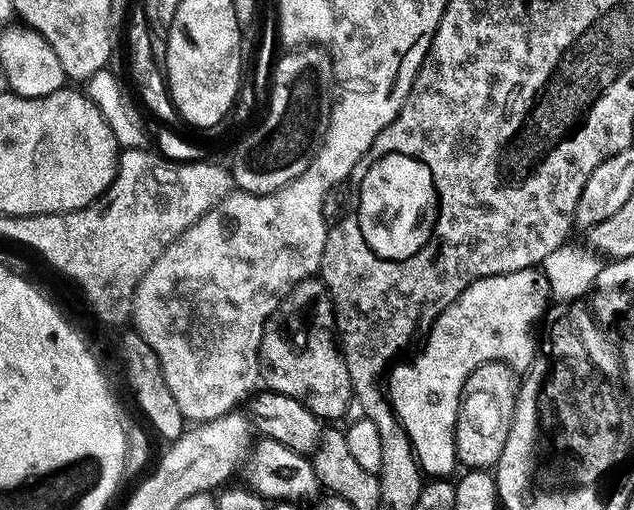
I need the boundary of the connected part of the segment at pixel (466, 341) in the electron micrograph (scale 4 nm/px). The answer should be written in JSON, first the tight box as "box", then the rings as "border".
{"box":[387,269,551,479],"border":[[[537,269],[480,281],[472,285],[461,297],[460,303],[454,305],[437,321],[428,334],[429,342],[426,343],[425,350],[414,361],[402,360],[392,366],[387,377],[389,404],[393,406],[393,412],[397,414],[397,420],[401,422],[405,434],[409,436],[417,462],[421,464],[421,471],[426,478],[449,479],[454,476],[452,473],[459,469],[456,423],[465,388],[475,371],[493,362],[510,365],[518,371],[532,367],[533,360],[537,357],[537,328],[549,313],[549,297],[551,298],[549,280],[544,272]]]}

